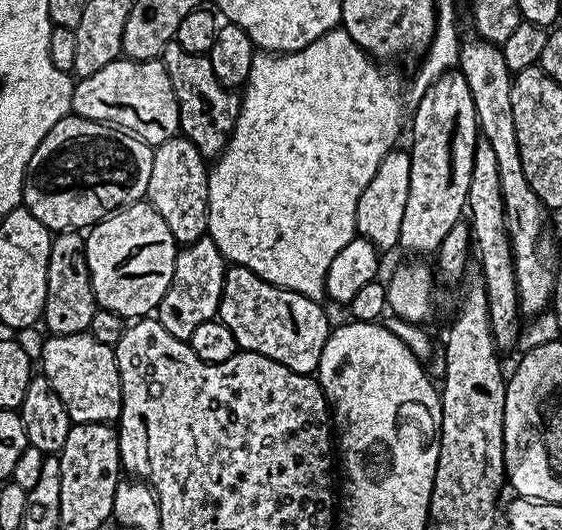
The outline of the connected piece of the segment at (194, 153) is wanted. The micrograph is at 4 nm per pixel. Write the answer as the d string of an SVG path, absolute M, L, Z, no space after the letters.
M176 135L153 149L150 179L145 197L163 216L179 245L205 237L208 229L208 164L198 148L184 135Z

